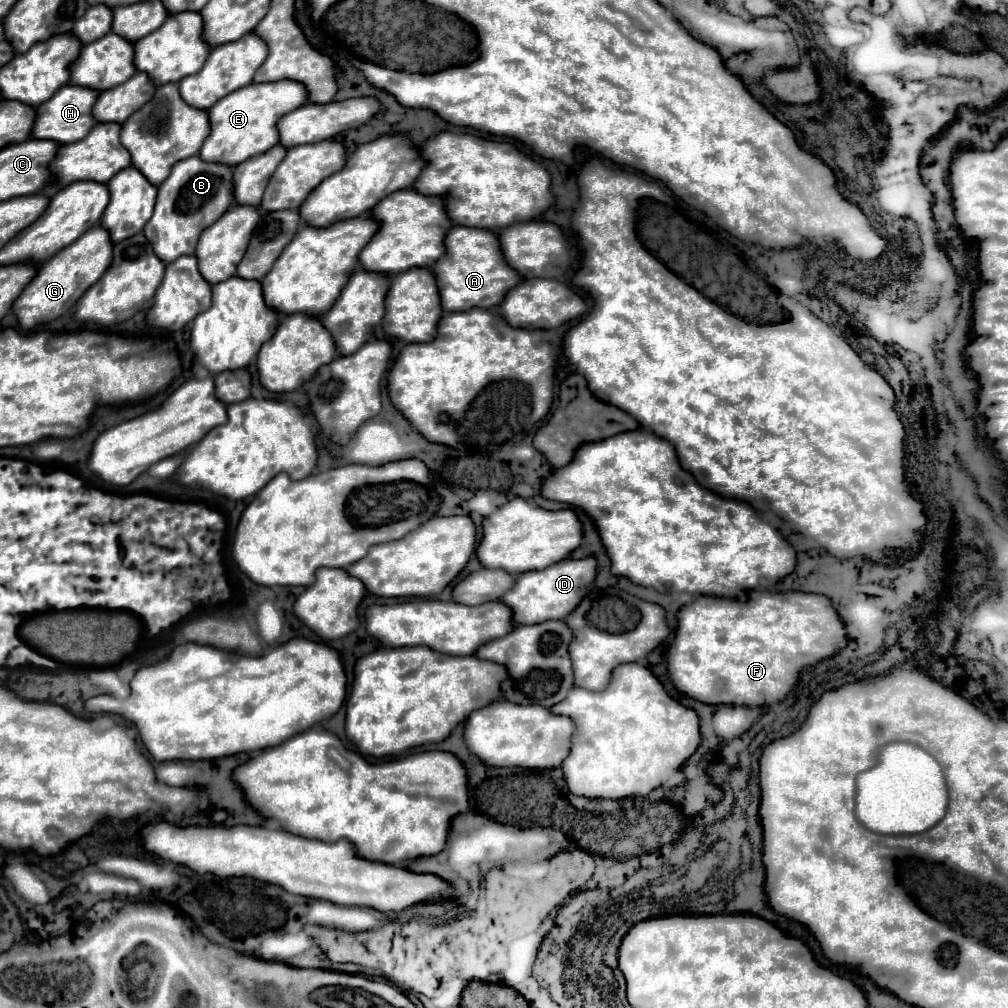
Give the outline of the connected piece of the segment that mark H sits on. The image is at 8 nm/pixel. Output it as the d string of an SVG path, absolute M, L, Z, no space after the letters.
M75 84L63 86L57 94L53 94L37 108L37 120L31 136L41 140L55 140L59 144L71 144L75 140L81 140L95 124L95 118L91 116L91 104L95 104L95 96L99 96L99 90L91 92L91 88L75 88Z

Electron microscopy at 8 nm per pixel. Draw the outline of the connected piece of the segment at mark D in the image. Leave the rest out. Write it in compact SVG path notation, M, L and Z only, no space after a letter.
M587 556L581 560L563 560L545 570L523 572L517 576L515 586L501 598L513 610L515 624L541 624L543 620L565 620L583 596L593 590L597 578L597 560Z

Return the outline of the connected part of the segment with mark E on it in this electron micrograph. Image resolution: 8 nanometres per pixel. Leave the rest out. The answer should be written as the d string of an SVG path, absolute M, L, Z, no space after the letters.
M277 80L271 84L249 84L239 88L209 110L211 134L207 136L199 156L205 162L221 162L229 166L259 156L279 142L275 120L291 112L291 108L301 108L303 104L307 104L307 88L303 88L297 80Z

